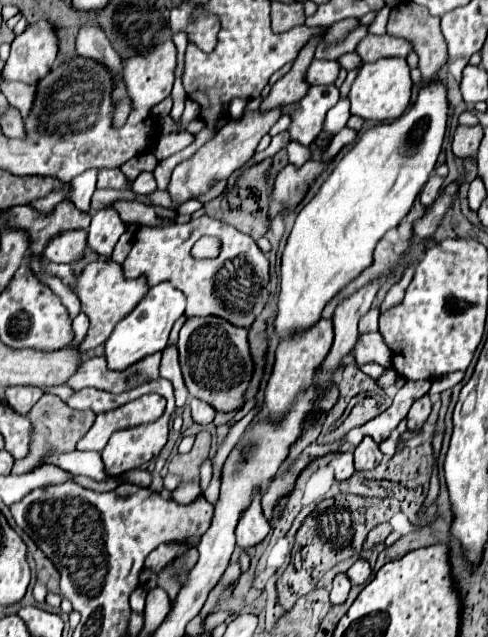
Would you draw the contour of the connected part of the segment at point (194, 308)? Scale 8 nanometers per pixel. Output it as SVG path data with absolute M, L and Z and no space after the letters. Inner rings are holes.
M210 216L194 218L188 224L158 224L154 228L140 226L134 234L132 250L122 262L126 278L144 276L148 286L170 282L186 296L186 320L196 316L218 316L234 326L250 328L254 318L268 302L268 258L256 246L256 242ZM202 236L216 236L222 240L222 252L216 260L196 260L190 250Z

